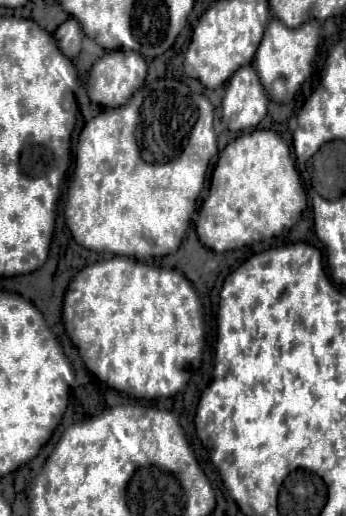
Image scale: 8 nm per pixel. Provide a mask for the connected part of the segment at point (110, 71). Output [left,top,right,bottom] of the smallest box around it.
[87,50,147,108]

